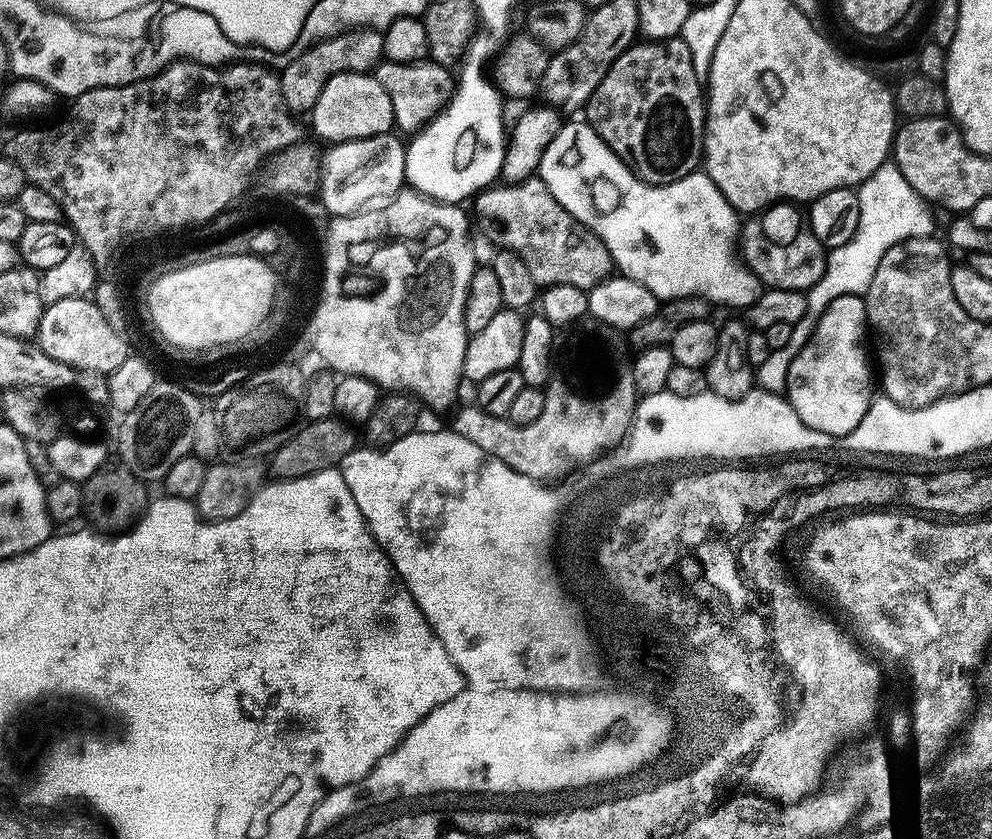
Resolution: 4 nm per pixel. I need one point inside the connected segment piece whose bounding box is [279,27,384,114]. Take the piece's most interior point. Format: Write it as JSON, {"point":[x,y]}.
{"point":[302,80]}

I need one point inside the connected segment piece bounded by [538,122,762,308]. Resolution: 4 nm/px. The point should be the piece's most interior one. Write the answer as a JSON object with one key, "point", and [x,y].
{"point":[677,239]}

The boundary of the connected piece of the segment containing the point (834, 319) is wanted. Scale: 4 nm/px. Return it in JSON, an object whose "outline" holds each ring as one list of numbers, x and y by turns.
{"outline":[[863,295,834,298,817,320,812,337,788,368,786,399,806,426,844,436,862,422,874,399,874,368,868,365,869,349,864,349,864,335,870,329]]}

